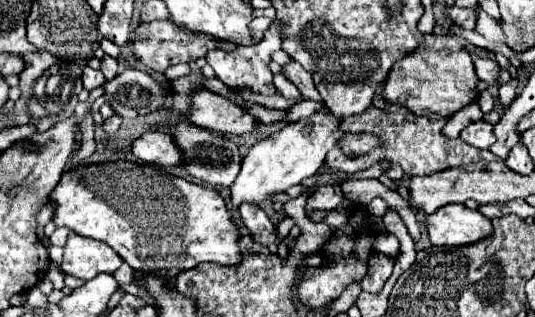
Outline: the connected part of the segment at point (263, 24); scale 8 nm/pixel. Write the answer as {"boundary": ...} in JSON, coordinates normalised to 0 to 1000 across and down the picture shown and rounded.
{"boundary":[[[490,50],[490,57],[475,57],[475,63],[471,63],[467,95],[471,95],[471,126],[475,126],[475,139],[486,132],[486,120],[493,120],[493,95],[501,95],[505,76],[508,76],[508,63],[497,57],[497,50]]]}

